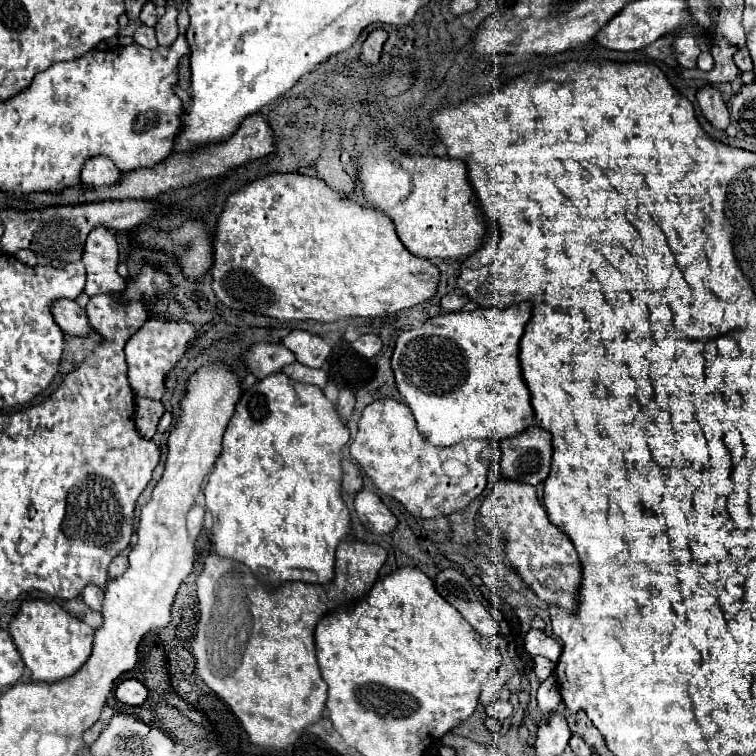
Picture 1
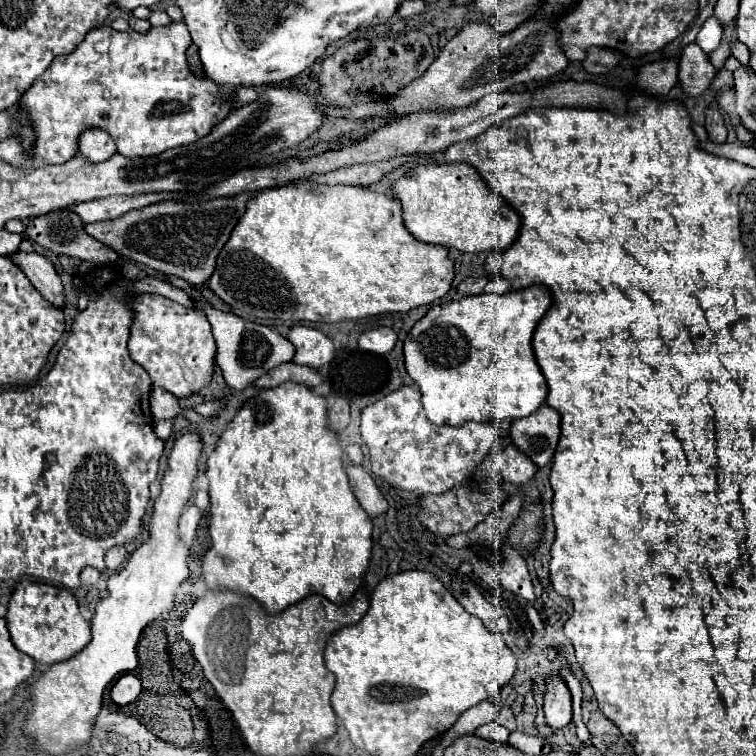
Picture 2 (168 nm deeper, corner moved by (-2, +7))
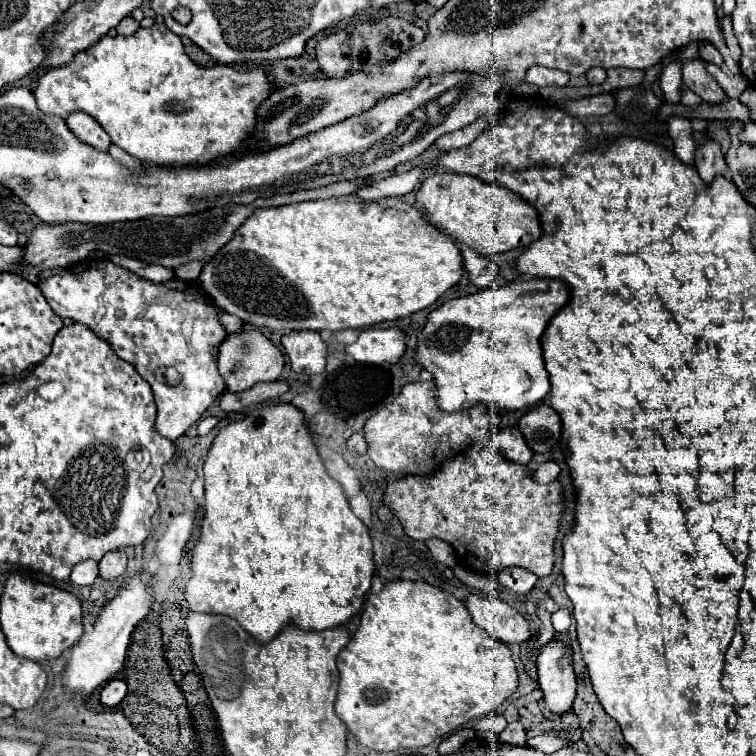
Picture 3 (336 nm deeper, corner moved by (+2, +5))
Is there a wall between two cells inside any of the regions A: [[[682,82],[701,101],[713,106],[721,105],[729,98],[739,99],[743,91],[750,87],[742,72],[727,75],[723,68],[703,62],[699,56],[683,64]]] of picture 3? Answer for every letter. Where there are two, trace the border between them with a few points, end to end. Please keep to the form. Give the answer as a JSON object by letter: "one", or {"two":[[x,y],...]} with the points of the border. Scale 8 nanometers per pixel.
{"A":{"two":[[704,62],[704,68],[730,97]]}}

